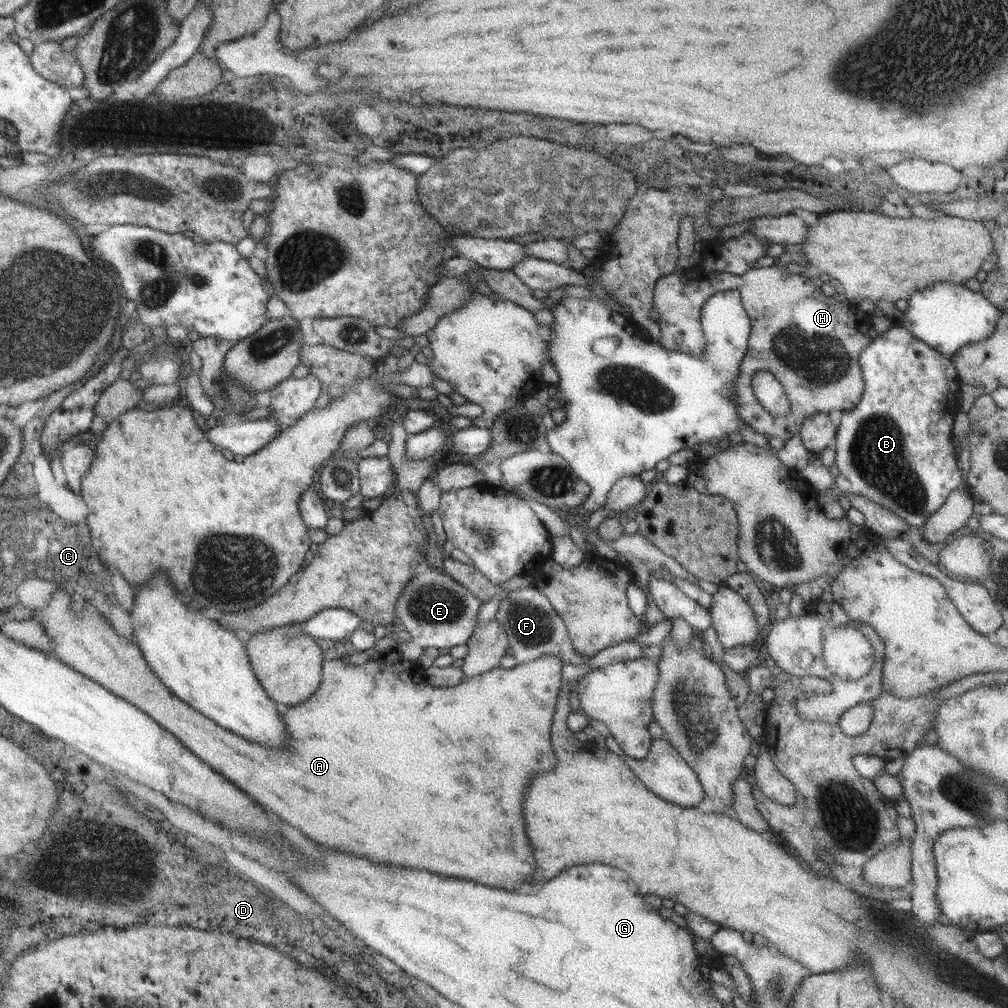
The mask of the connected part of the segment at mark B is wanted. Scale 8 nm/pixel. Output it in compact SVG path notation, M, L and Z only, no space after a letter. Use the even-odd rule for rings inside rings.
M892 325L887 331L878 334L878 336L871 340L871 343L867 345L865 348L861 349L861 353L859 353L859 368L861 368L861 376L863 376L863 391L861 394L861 397L859 398L859 401L857 404L855 404L854 408L851 408L850 410L843 411L843 415L841 416L841 422L837 428L837 431L835 432L835 466L837 467L837 470L839 471L839 474L835 476L833 483L833 489L829 489L829 491L826 492L826 494L829 494L832 498L839 499L840 496L847 495L849 492L851 494L857 494L859 496L863 496L869 501L883 507L887 508L887 510L891 510L891 512L895 513L896 516L899 516L902 520L905 520L905 523L910 527L921 527L925 520L930 516L930 514L933 514L942 504L945 502L945 499L947 498L947 495L952 490L955 490L961 486L961 475L962 470L959 468L959 463L957 462L957 455L953 453L952 450L952 425L953 420L955 417L955 414L957 412L960 412L959 403L956 400L955 394L960 392L960 380L958 379L957 371L955 370L955 367L953 366L952 359L947 358L943 356L940 352L937 352L934 348L929 348L925 342L921 342L921 340L917 340L917 337L913 336L911 332L907 332L905 328L901 327L900 325Z

